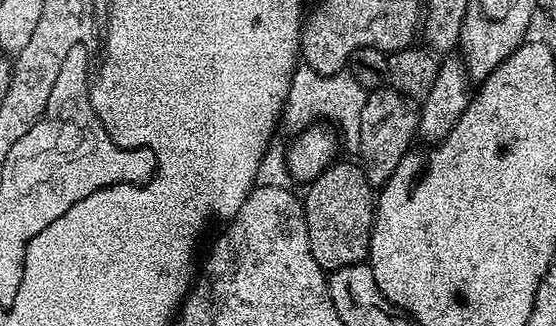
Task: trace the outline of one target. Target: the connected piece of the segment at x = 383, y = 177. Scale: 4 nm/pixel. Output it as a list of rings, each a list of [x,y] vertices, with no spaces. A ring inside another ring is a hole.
[[[395,88],[371,91],[362,108],[360,121],[359,165],[364,167],[366,180],[374,188],[385,186],[394,176],[398,164],[409,153],[412,137],[418,134],[418,114],[413,103]],[[412,106],[413,110],[412,110]]]

